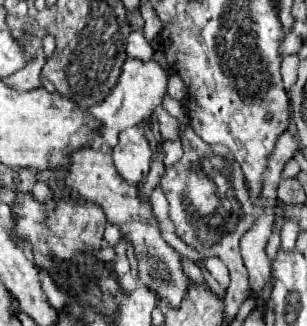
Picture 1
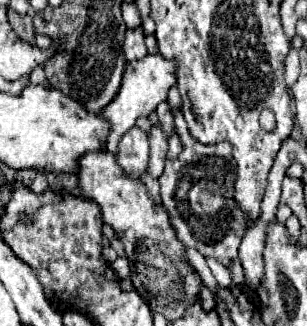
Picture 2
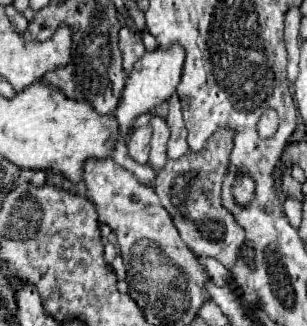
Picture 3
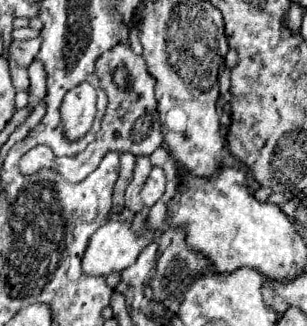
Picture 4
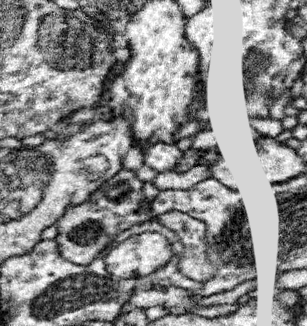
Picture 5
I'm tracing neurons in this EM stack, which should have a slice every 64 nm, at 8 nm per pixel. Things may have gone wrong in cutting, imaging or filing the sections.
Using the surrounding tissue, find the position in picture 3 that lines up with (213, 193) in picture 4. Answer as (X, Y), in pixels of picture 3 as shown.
(87, 156)

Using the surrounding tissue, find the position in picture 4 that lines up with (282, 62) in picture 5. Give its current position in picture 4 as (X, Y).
(185, 309)

